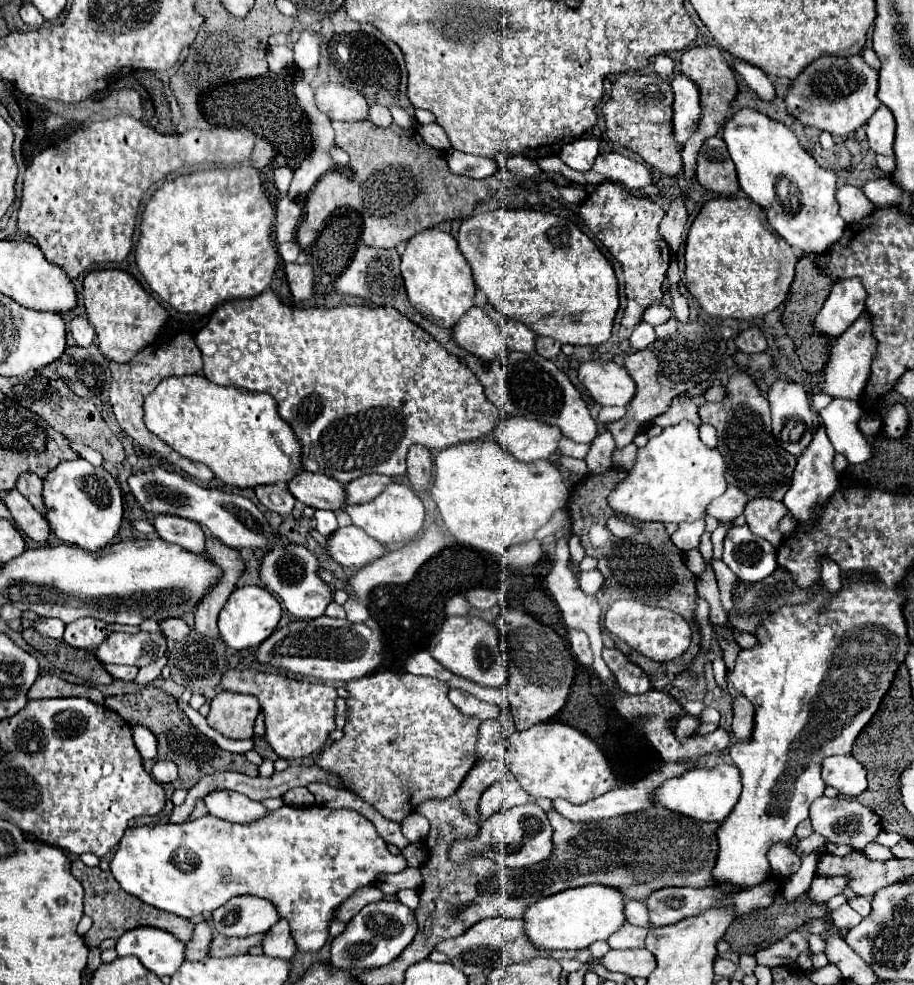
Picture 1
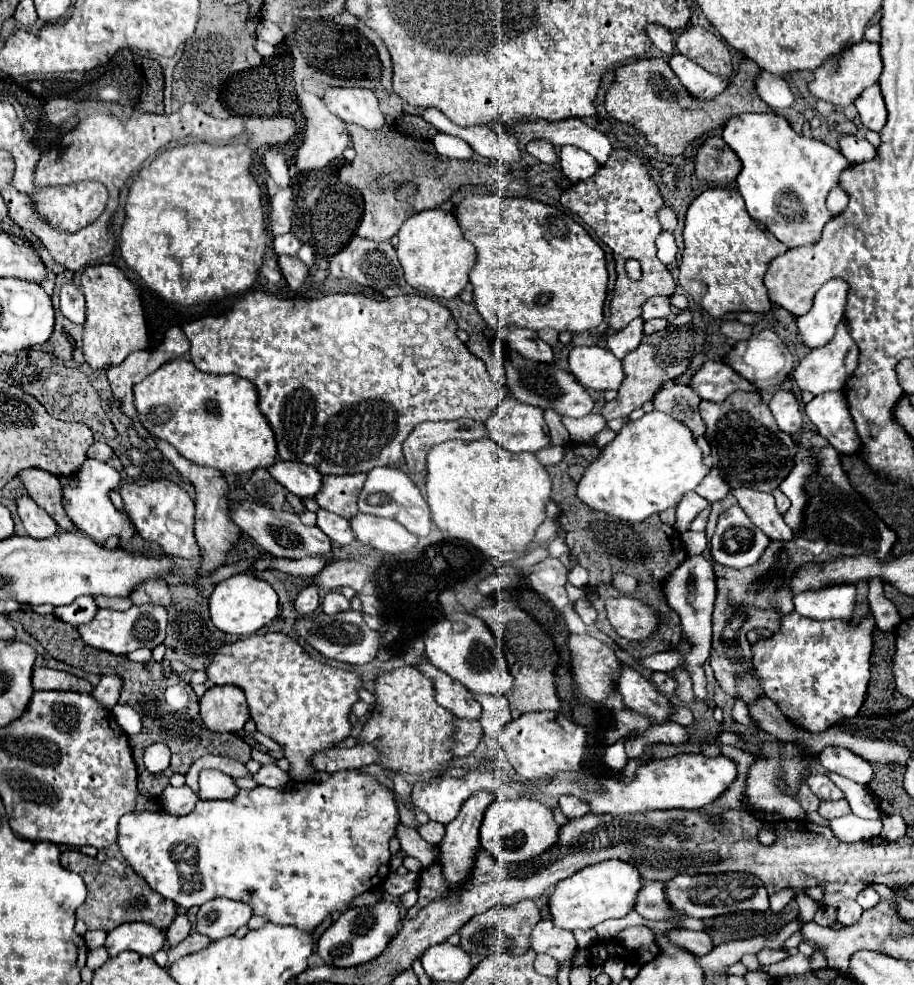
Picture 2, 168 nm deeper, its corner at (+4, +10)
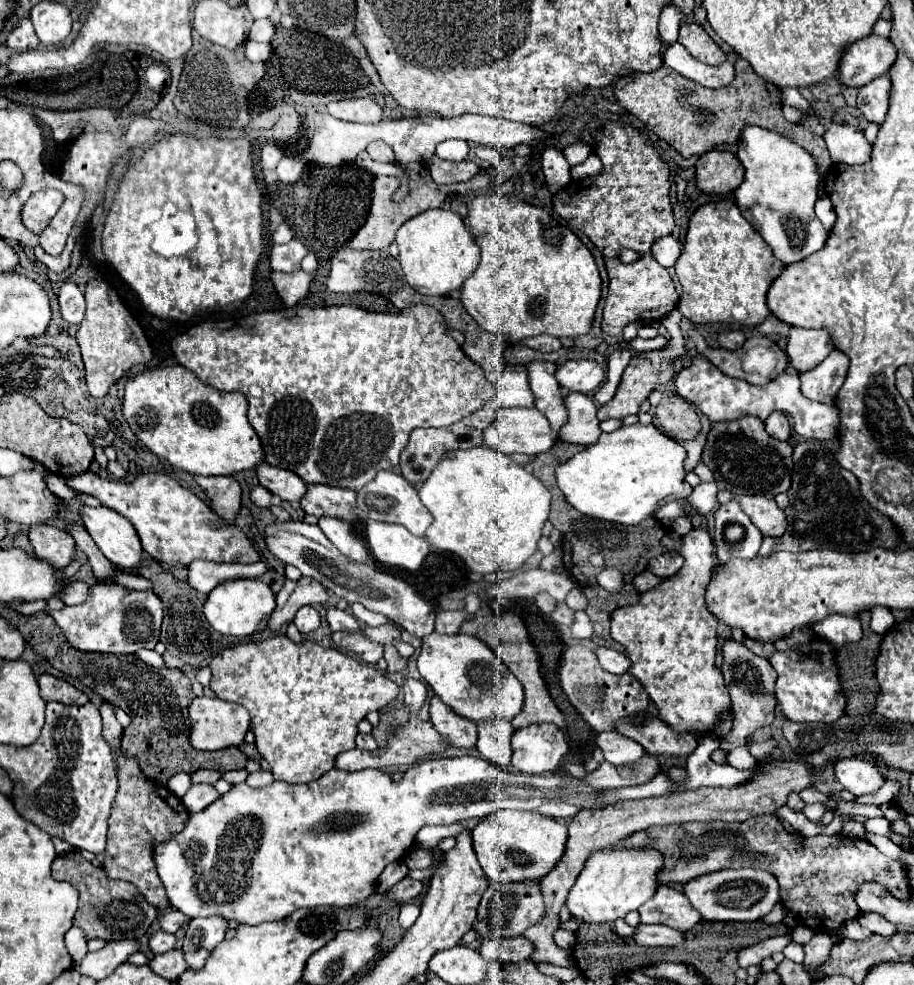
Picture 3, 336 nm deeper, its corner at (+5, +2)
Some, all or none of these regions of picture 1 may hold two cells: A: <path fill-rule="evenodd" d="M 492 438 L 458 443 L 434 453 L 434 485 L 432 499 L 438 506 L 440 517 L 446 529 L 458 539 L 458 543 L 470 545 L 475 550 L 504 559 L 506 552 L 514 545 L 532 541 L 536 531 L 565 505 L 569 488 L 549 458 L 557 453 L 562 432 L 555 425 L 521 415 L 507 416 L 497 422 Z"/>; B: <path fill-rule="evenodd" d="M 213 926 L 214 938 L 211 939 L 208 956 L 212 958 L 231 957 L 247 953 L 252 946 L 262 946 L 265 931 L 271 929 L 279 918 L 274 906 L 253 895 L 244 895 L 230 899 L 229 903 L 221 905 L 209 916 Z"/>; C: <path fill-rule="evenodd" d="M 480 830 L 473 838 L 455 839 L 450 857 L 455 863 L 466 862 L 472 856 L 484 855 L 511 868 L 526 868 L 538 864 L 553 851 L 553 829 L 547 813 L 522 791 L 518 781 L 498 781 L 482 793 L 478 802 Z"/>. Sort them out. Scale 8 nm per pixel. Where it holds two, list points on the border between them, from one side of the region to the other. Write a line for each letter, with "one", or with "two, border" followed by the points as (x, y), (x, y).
A: two, border (491, 438), (514, 457), (524, 462), (536, 459), (548, 460)
B: two, border (215, 933), (234, 937), (247, 936), (259, 932), (264, 934)
C: two, border (531, 800), (493, 812), (481, 822)

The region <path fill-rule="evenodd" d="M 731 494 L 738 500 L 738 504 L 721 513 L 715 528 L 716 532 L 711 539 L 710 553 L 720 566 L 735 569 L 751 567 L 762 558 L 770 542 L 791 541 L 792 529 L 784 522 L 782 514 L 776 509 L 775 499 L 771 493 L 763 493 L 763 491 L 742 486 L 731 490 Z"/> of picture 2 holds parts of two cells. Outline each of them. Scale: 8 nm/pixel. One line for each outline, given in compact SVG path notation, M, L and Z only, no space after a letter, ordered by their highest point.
M747 486L731 490L740 508L748 516L754 526L764 532L771 542L791 541L792 529L784 522L782 514L776 509L775 499L771 493L763 493Z
M734 505L724 513L721 513L718 519L716 532L711 539L710 553L712 558L717 561L720 566L743 569L756 565L756 562L762 558L767 546L770 545L771 539L759 531L752 521L748 518L740 505Z

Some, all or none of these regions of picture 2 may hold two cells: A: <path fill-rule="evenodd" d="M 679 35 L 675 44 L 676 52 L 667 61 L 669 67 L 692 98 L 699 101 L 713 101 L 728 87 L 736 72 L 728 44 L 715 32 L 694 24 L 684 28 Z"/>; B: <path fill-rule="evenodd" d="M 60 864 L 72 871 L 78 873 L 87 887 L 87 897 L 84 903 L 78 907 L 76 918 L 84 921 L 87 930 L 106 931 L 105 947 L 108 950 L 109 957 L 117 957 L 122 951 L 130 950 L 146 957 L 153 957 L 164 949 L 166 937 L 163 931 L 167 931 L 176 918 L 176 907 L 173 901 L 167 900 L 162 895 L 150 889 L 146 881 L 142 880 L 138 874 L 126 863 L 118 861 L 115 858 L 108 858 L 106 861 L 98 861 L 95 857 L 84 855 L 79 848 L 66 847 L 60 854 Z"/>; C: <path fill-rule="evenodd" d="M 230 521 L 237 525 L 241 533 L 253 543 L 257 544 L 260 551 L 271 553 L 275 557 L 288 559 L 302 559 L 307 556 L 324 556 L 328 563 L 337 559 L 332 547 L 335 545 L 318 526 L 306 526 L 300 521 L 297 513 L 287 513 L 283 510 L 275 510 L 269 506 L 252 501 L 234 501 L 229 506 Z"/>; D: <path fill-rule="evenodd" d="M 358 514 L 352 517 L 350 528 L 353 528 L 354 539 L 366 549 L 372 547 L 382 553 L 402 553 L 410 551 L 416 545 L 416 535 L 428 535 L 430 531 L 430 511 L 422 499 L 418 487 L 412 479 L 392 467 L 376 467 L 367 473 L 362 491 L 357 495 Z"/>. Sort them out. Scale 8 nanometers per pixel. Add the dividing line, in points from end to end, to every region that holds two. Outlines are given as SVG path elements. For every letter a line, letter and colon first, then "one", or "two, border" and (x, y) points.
A: two, border (676, 51), (692, 59), (709, 72), (725, 77), (729, 81)
B: two, border (162, 931), (150, 923), (128, 921), (122, 922), (107, 932)
C: one
D: two, border (359, 512), (392, 518), (415, 535)

